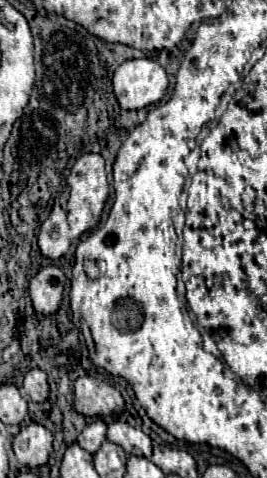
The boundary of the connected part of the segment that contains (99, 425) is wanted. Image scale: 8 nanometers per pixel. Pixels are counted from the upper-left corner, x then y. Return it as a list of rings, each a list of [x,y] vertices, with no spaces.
[[[97,419],[97,421],[89,423],[89,425],[79,433],[77,443],[79,443],[85,451],[95,453],[95,451],[101,447],[101,443],[105,441],[105,433],[107,433],[107,425],[105,425],[101,419]]]

